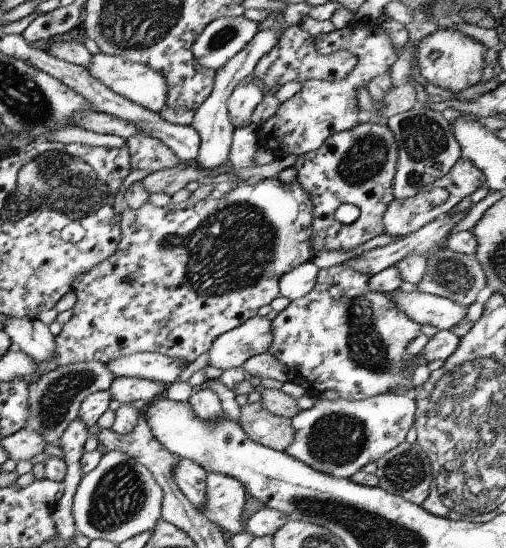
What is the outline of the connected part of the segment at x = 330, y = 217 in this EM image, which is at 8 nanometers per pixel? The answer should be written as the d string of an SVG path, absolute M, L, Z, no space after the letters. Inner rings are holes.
M362 120L347 131L338 131L327 136L322 144L306 155L301 156L294 164L296 181L310 197L312 209L312 234L309 243L312 252L318 250L350 250L366 240L383 234L382 215L392 201L392 183L397 164L397 144L392 131L386 125ZM342 203L354 204L359 208L359 216L347 225L334 219L334 210Z

